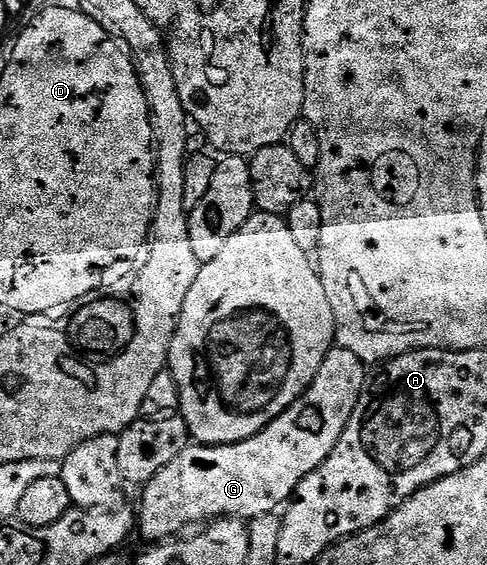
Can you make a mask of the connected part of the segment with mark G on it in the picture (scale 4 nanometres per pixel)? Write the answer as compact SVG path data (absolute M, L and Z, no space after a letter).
M335 346L323 358L319 374L315 374L305 393L266 428L234 444L190 443L179 458L163 466L140 489L141 512L139 508L135 516L139 536L141 532L142 538L149 540L145 542L164 542L206 522L222 518L248 522L288 505L299 482L335 450L365 390L366 375L365 363L351 350Z

